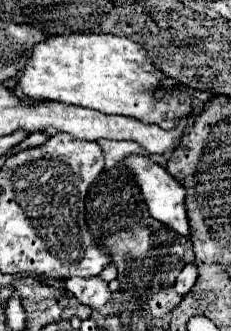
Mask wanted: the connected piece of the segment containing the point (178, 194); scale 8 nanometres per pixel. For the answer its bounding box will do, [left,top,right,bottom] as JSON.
[122,156,190,236]

